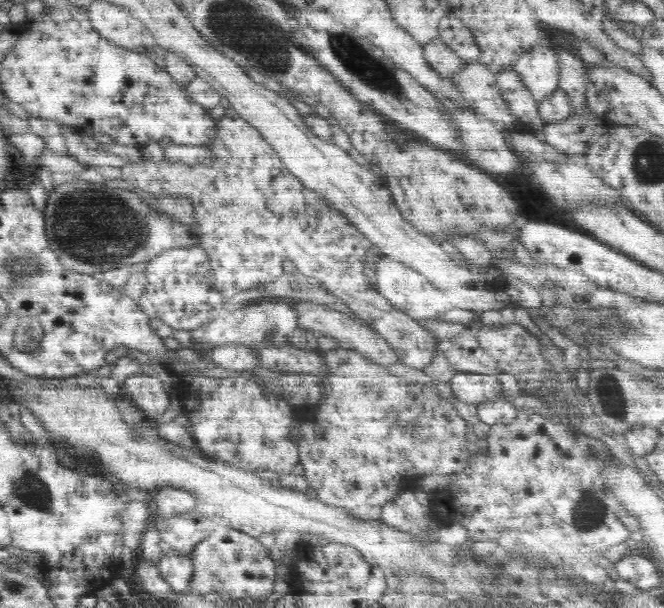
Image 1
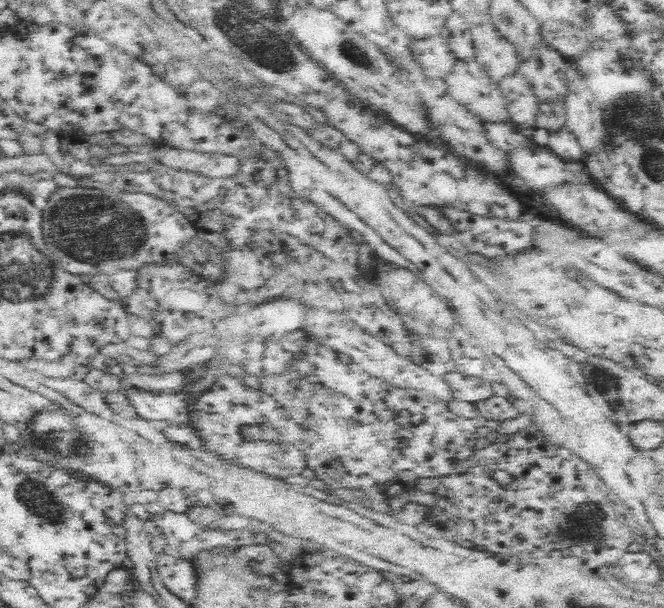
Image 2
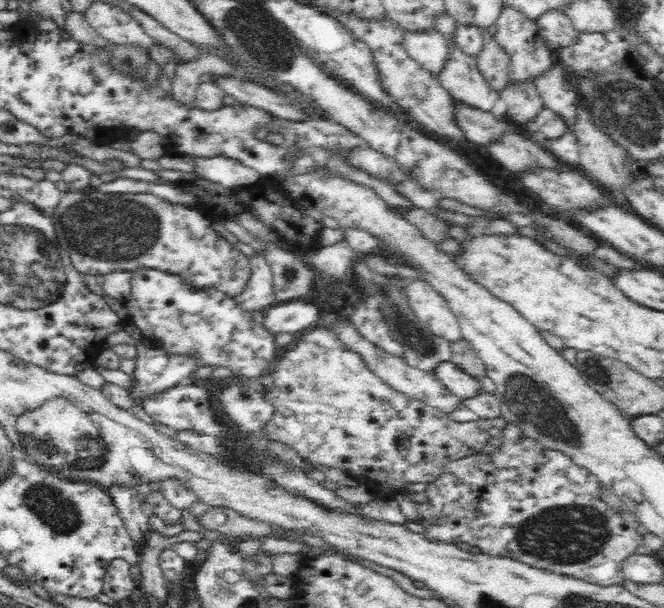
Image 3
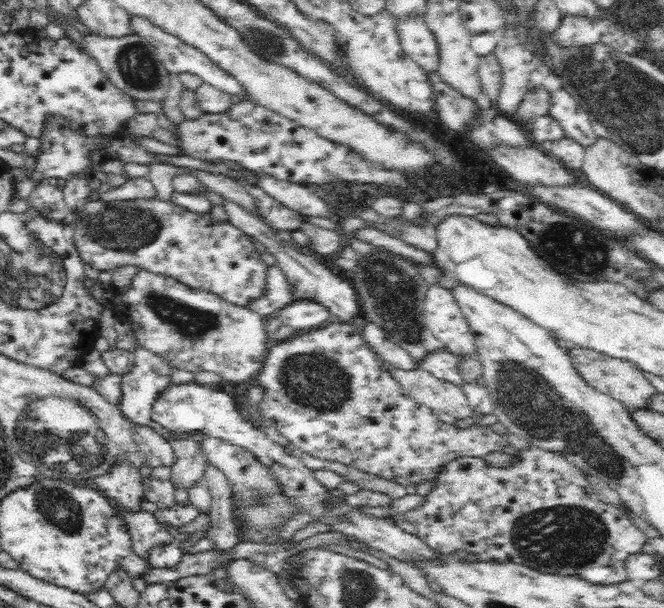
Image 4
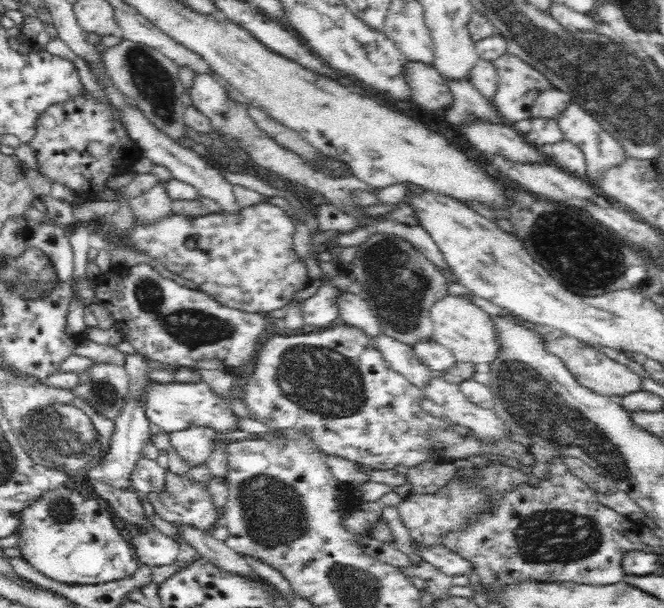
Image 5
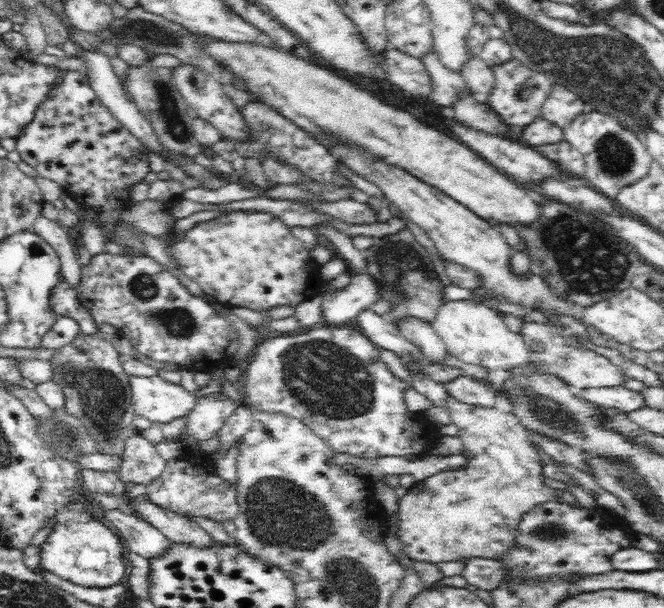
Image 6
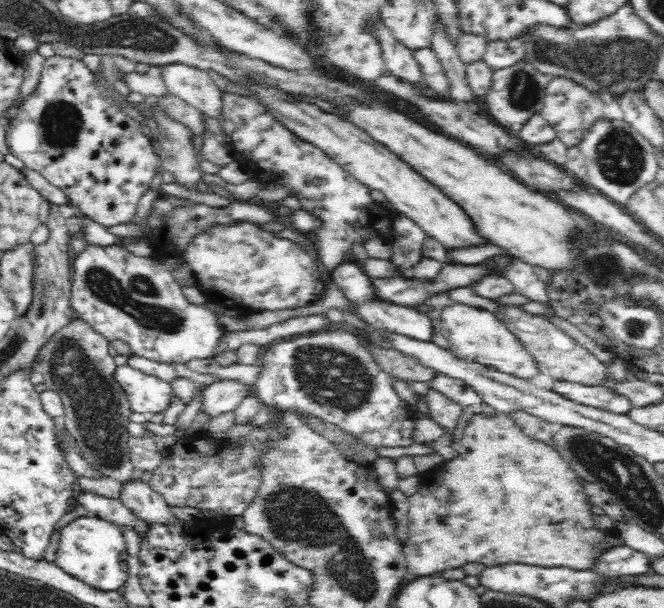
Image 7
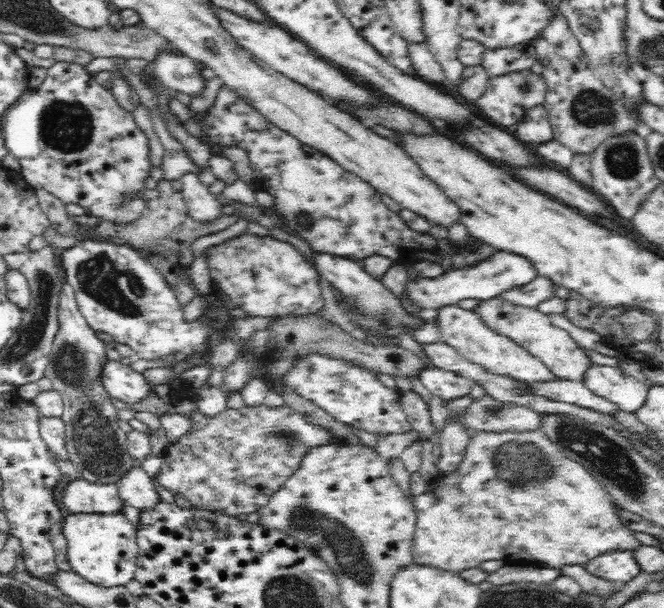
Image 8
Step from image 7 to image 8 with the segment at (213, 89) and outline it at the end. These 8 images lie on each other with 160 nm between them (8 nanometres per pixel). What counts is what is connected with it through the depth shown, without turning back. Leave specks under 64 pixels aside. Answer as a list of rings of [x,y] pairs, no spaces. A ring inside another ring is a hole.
[[[160,52],[150,68],[164,87],[180,94],[202,96],[206,88],[206,80],[202,78],[196,61],[184,54]]]

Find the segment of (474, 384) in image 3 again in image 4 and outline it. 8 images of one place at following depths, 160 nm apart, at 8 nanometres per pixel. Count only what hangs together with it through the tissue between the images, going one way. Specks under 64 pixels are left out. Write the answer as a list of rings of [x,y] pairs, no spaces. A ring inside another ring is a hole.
[[[447,350],[431,353],[422,360],[419,368],[430,372],[435,378],[462,388],[465,383],[460,370],[461,357]]]

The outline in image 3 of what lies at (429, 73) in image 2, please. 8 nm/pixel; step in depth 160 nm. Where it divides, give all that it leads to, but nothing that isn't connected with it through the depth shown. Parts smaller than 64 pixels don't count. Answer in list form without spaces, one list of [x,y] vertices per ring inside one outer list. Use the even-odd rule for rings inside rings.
[[[438,30],[405,32],[403,43],[410,58],[436,75],[448,60],[448,39]]]

